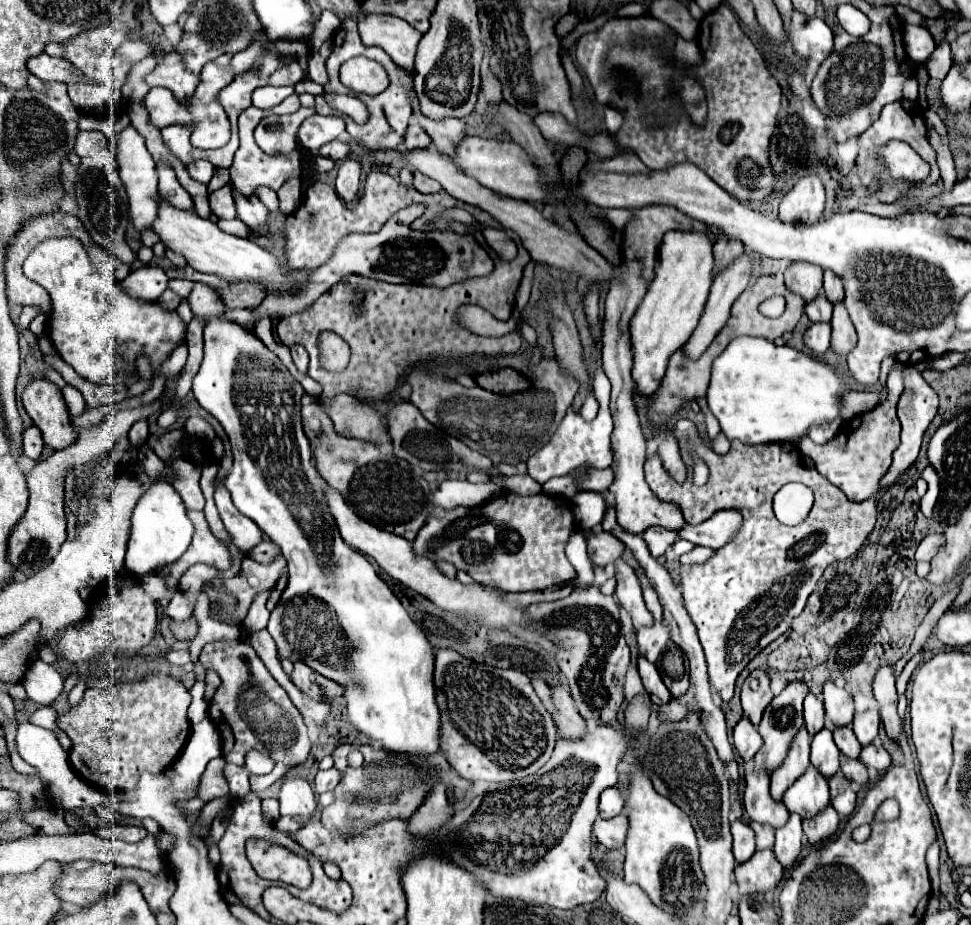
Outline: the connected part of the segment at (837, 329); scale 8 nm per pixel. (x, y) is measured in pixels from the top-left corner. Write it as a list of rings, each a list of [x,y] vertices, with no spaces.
[[[844,301],[834,305],[834,315],[830,323],[832,323],[832,349],[838,355],[848,355],[848,351],[856,345],[856,331],[848,317]]]

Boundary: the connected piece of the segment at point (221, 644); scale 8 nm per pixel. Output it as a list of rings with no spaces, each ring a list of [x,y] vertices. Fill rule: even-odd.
[[[238,639],[208,643],[200,653],[200,663],[206,669],[214,669],[222,679],[222,685],[212,697],[208,713],[218,727],[228,725],[232,731],[234,741],[224,741],[224,747],[222,747],[224,759],[228,763],[242,767],[246,751],[260,749],[260,751],[268,751],[276,761],[276,767],[272,773],[250,775],[250,787],[254,791],[270,787],[288,769],[302,765],[306,761],[310,753],[310,739],[308,739],[302,715],[290,701],[288,693],[268,673],[260,657],[248,643],[242,643]]]

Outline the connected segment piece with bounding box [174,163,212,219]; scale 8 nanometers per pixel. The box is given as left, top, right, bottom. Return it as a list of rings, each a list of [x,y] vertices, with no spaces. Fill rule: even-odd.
[[[178,163],[178,167],[174,169],[174,173],[176,173],[180,185],[192,195],[196,213],[198,213],[200,217],[204,217],[204,219],[210,219],[210,217],[212,217],[212,211],[210,211],[210,205],[208,205],[208,187],[202,185],[202,183],[198,183],[198,181],[194,181],[194,179],[188,175],[188,171],[186,171],[186,167],[184,167],[182,163]]]

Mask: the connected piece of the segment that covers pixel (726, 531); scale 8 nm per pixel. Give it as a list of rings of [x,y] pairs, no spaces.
[[[726,509],[726,511],[714,513],[708,521],[702,521],[700,525],[686,523],[684,529],[678,529],[678,537],[694,545],[720,549],[740,529],[740,523],[742,523],[742,515],[736,513],[734,509]]]

